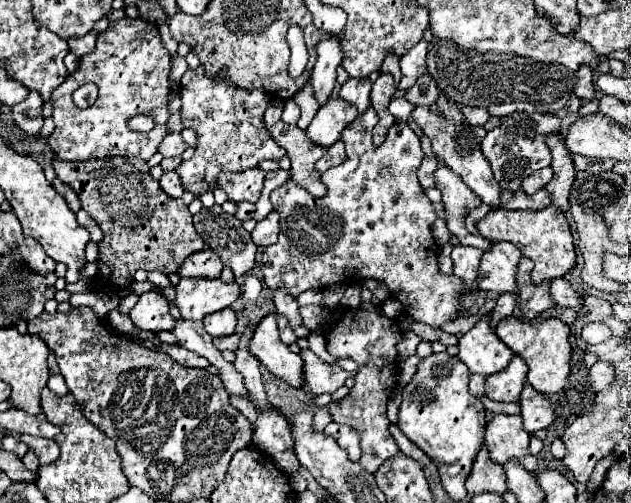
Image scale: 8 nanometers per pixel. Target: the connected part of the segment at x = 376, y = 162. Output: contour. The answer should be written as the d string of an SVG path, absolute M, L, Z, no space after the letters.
M369 108L345 128L341 140L347 148L347 160L321 176L327 186L327 196L313 198L293 180L287 180L271 192L271 204L281 216L281 232L277 244L267 246L261 254L263 280L269 290L275 292L277 288L285 288L287 294L297 298L305 290L323 290L331 284L341 284L343 276L359 280L373 278L389 288L391 296L403 304L405 312L413 320L439 328L457 312L457 296L463 284L455 276L443 276L437 268L437 244L431 234L437 214L417 180L417 170L423 160L421 142L407 122L395 122L385 142L381 146L373 146L371 130L375 124L377 112Z

